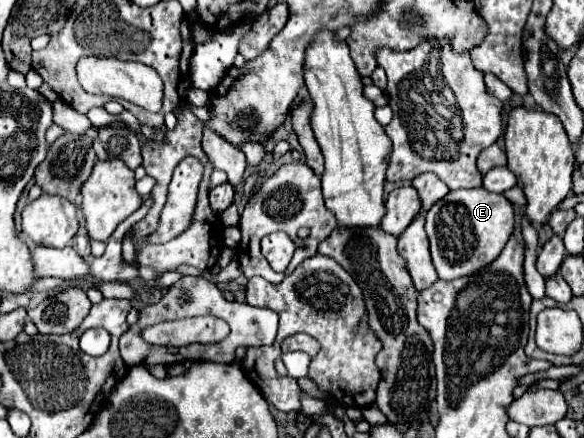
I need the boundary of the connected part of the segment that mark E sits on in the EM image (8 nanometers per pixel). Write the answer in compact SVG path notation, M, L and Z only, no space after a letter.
M459 188L437 200L425 212L431 256L441 280L455 280L491 264L513 234L513 204L485 188Z

